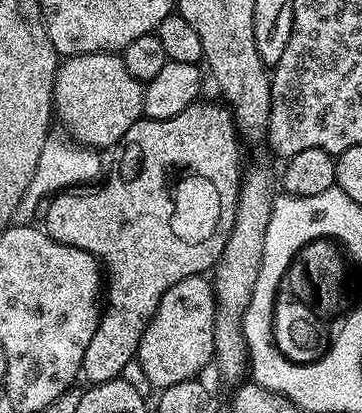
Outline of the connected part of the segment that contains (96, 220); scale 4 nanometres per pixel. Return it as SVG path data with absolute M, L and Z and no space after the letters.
M199 101L193 103L184 113L176 113L176 117L167 119L147 119L145 117L138 120L124 133L124 137L116 145L118 156L114 159L114 168L105 176L106 184L98 187L95 191L86 191L90 189L67 189L61 193L55 194L51 201L51 209L44 220L44 230L47 235L56 242L64 246L72 246L76 249L86 250L88 254L94 255L99 264L104 268L104 314L99 318L96 325L96 333L92 333L92 341L88 341L88 349L84 349L84 361L82 362L81 378L89 381L91 384L103 383L119 378L126 366L135 362L140 337L152 321L164 293L172 289L180 281L184 281L193 275L205 276L215 265L218 259L224 253L224 245L228 245L228 237L232 233L232 221L236 213L236 201L238 200L238 184L240 182L240 167L238 171L238 147L240 141L237 132L234 130L234 119L230 116L229 110L225 106L217 107L214 103L205 103Z

